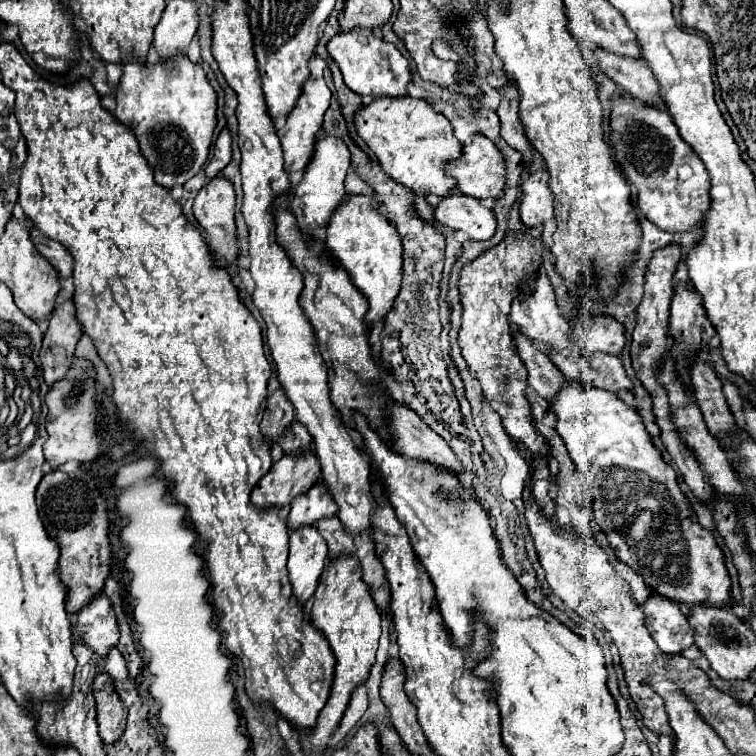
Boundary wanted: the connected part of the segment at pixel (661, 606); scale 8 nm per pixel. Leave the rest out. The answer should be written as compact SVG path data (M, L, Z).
M652 596L640 608L646 614L646 626L654 642L664 654L682 654L682 650L694 646L694 630L688 624L686 610L678 602Z

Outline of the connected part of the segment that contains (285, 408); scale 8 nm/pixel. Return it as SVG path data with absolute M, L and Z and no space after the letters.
M278 388L268 398L268 406L264 410L264 418L260 424L262 434L266 434L266 438L276 442L278 436L282 436L286 432L286 428L290 426L292 420L294 420L294 406L286 398L286 392L282 388Z

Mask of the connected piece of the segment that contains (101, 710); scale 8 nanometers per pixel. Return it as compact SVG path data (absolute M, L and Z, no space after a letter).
M100 672L96 674L94 680L94 698L98 706L98 728L100 728L100 738L106 744L112 744L116 738L122 736L124 726L126 726L126 706L122 704L114 680Z

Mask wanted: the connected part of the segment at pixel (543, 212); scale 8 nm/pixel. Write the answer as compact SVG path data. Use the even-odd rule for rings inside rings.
M546 168L534 170L528 178L528 182L522 184L520 218L526 228L540 226L554 218L554 196L548 188Z

